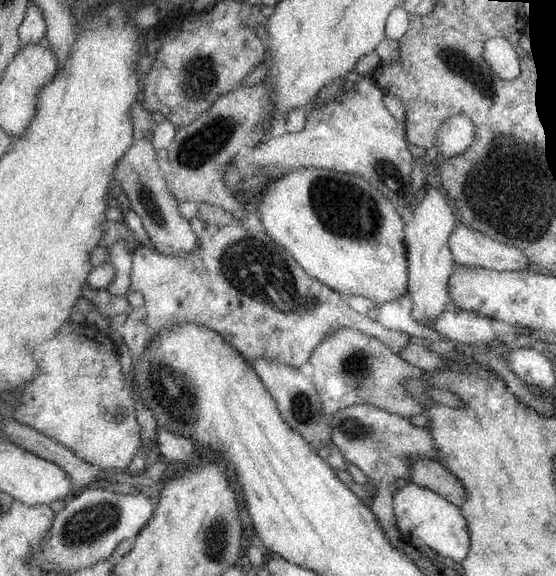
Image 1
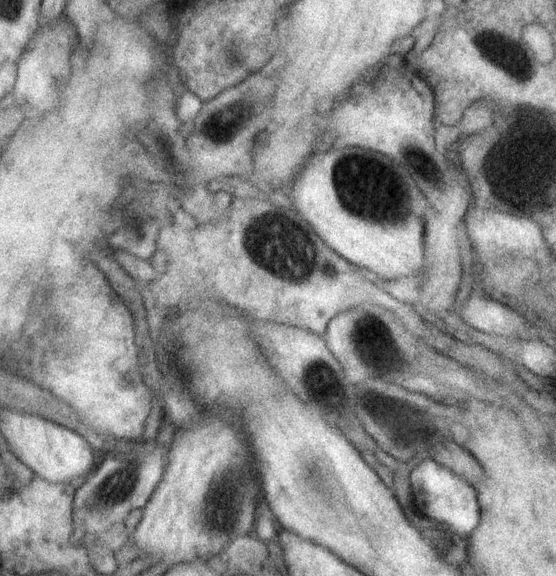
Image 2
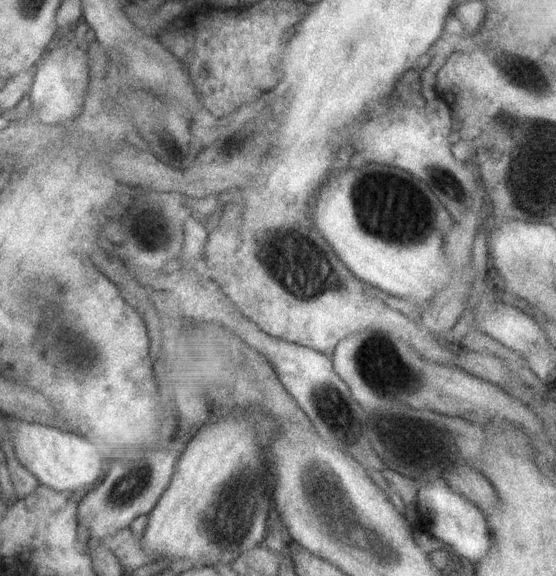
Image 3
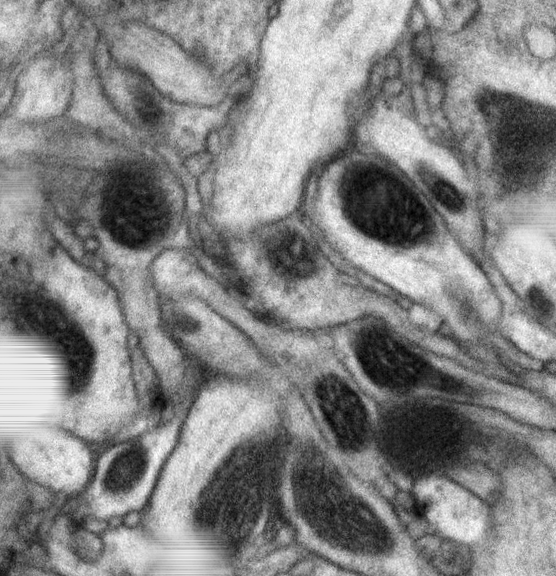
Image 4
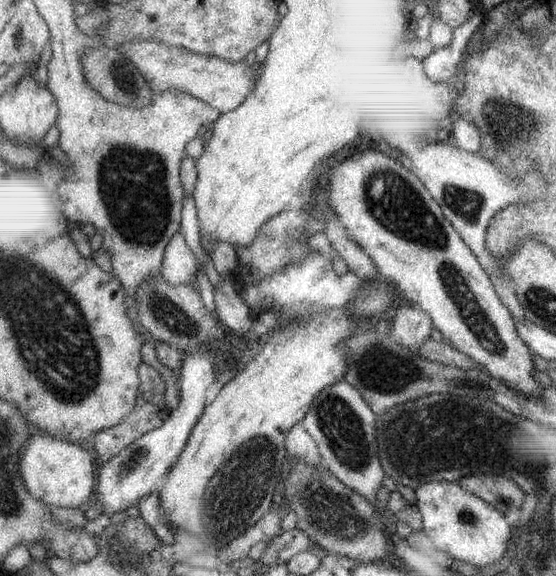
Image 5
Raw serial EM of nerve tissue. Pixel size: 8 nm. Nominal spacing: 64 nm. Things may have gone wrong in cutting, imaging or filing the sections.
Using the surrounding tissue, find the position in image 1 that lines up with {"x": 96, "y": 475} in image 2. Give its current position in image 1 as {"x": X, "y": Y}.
{"x": 78, "y": 503}

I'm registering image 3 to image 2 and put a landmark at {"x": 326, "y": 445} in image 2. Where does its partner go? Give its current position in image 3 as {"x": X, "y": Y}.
{"x": 333, "y": 461}

